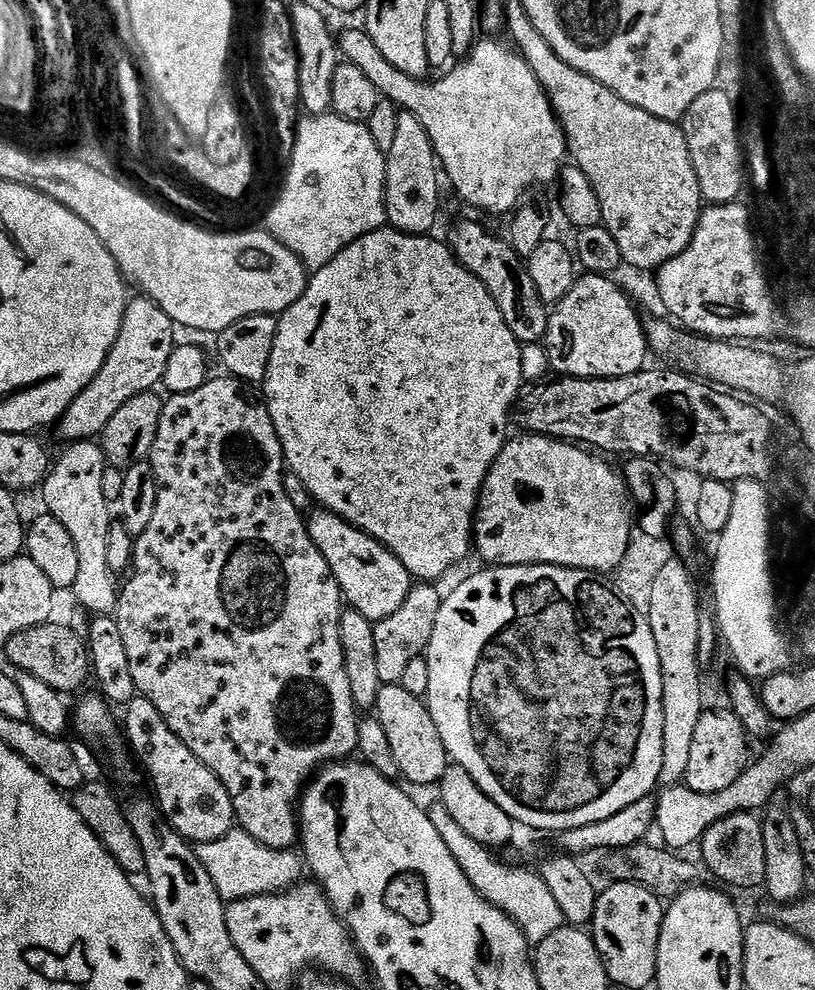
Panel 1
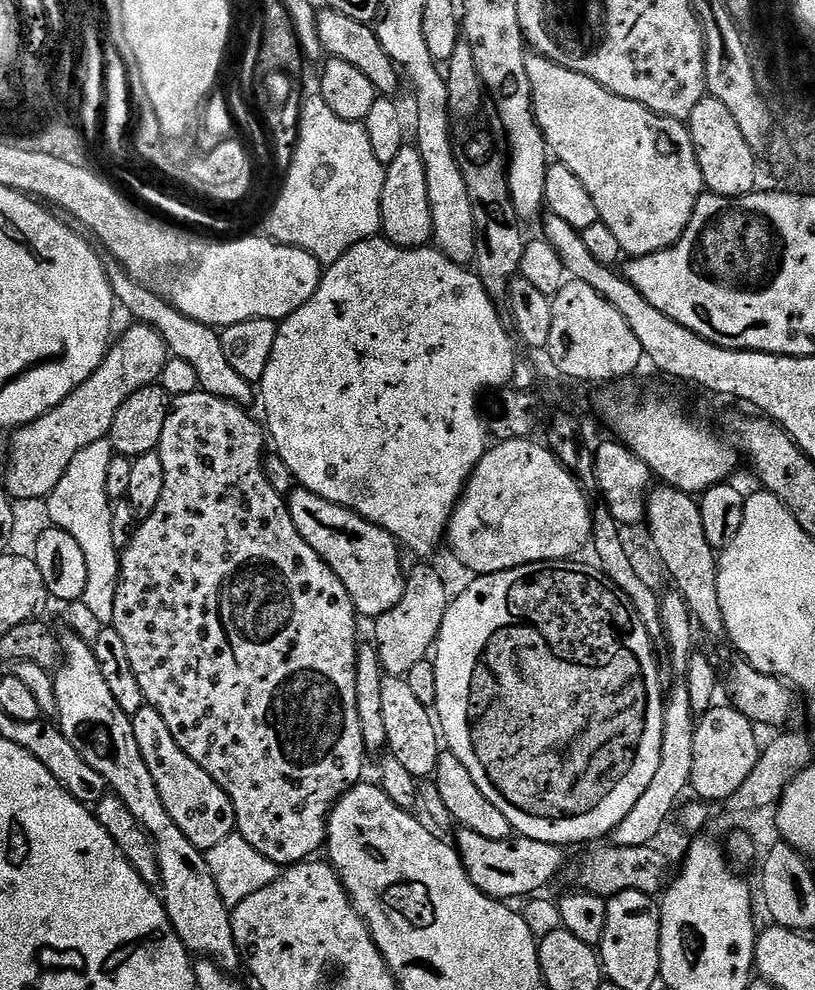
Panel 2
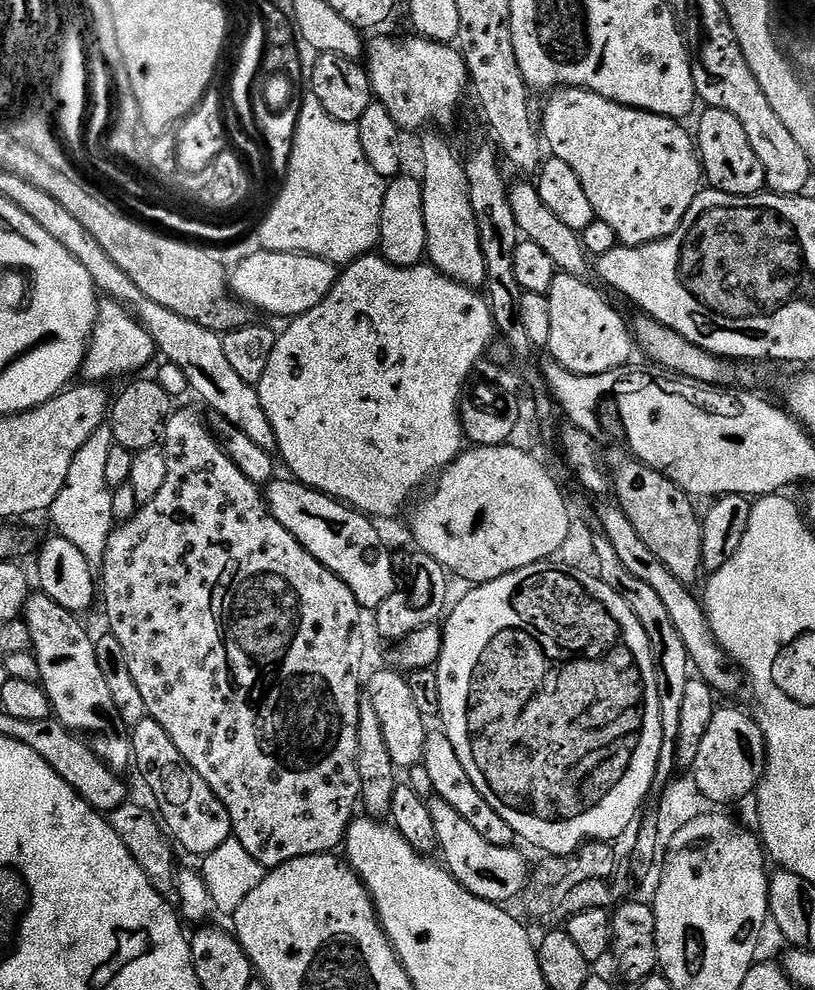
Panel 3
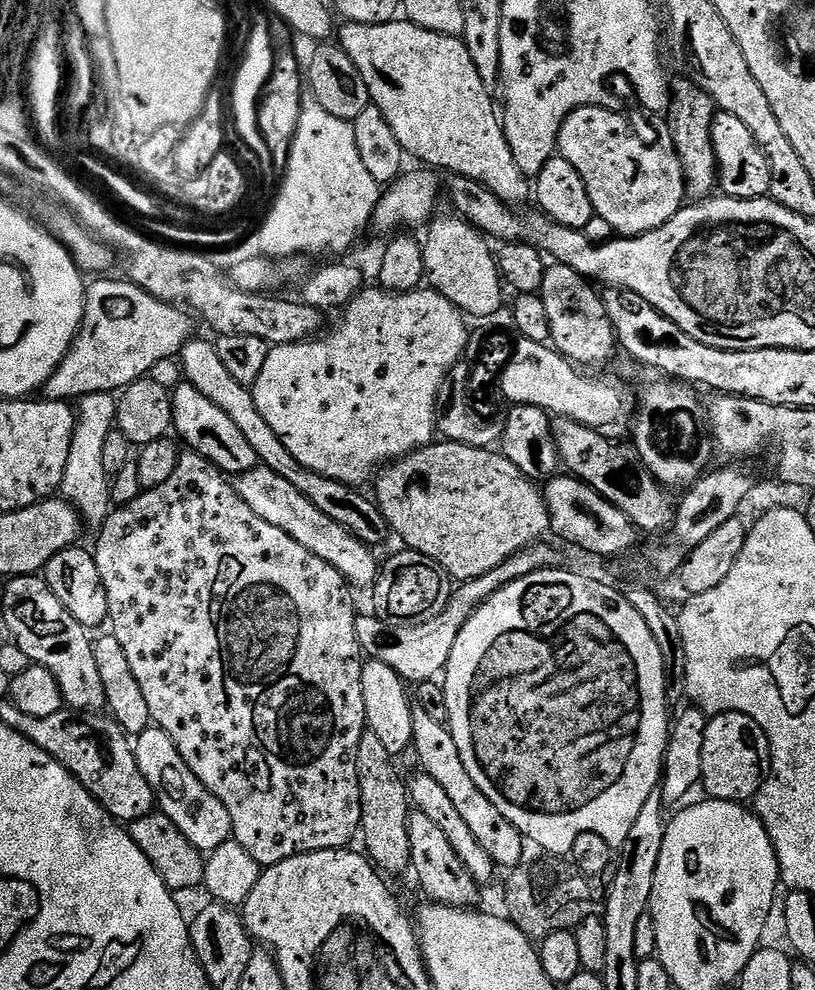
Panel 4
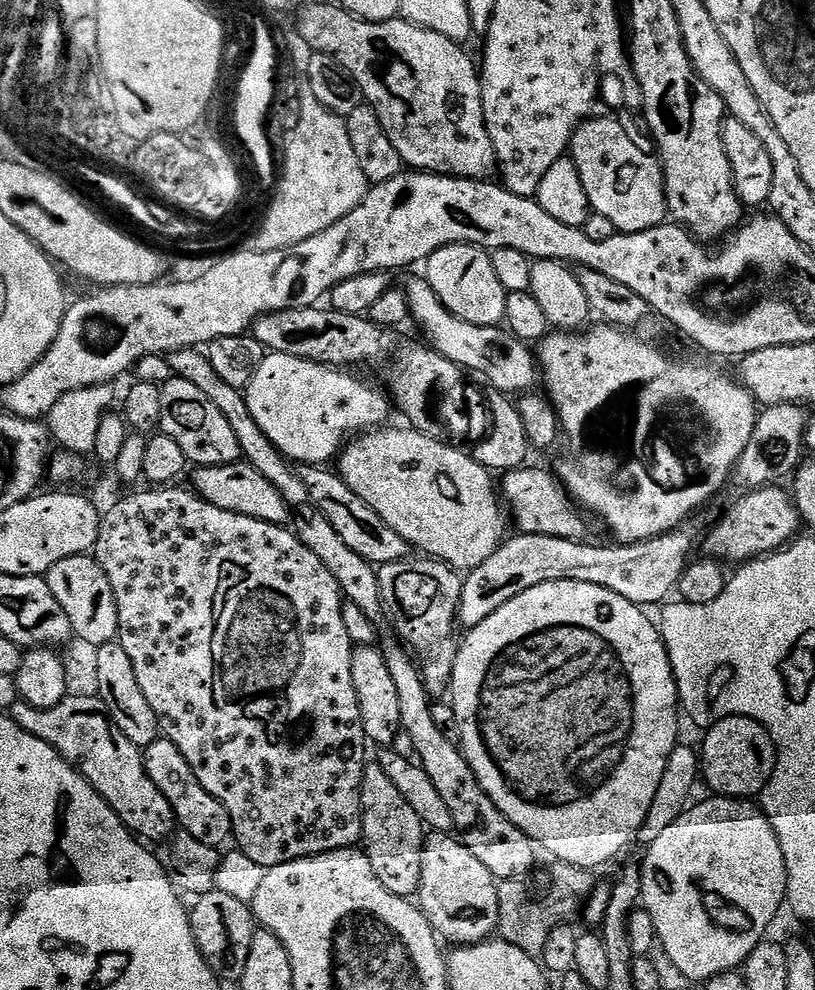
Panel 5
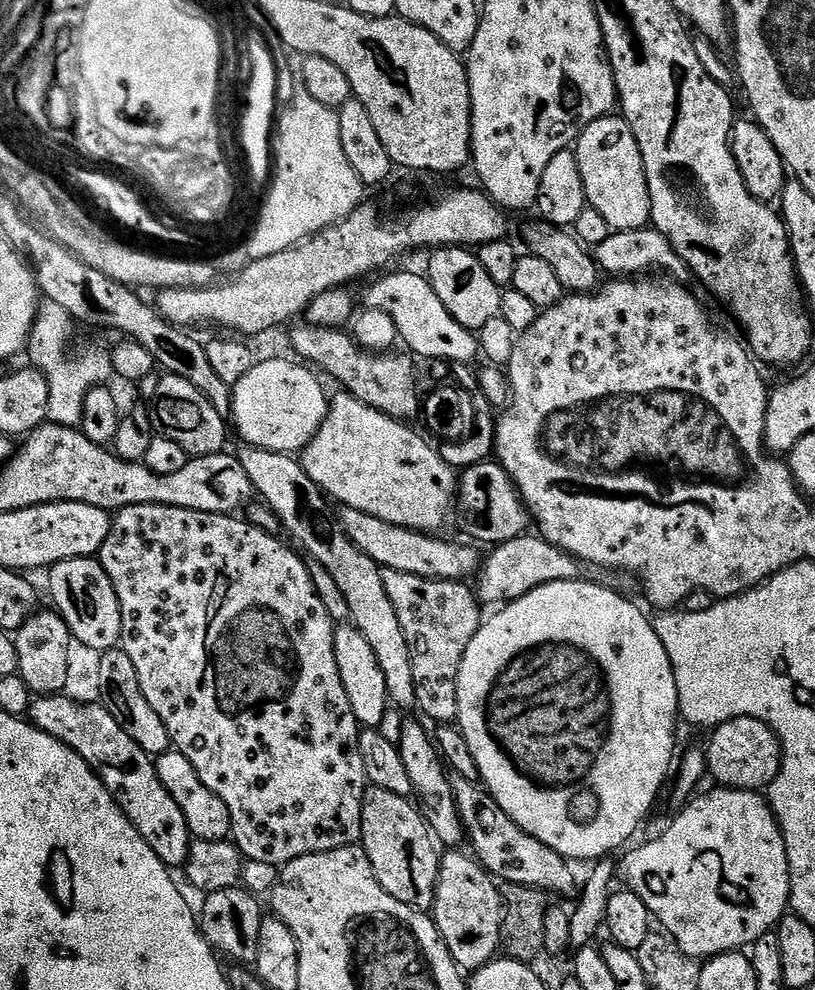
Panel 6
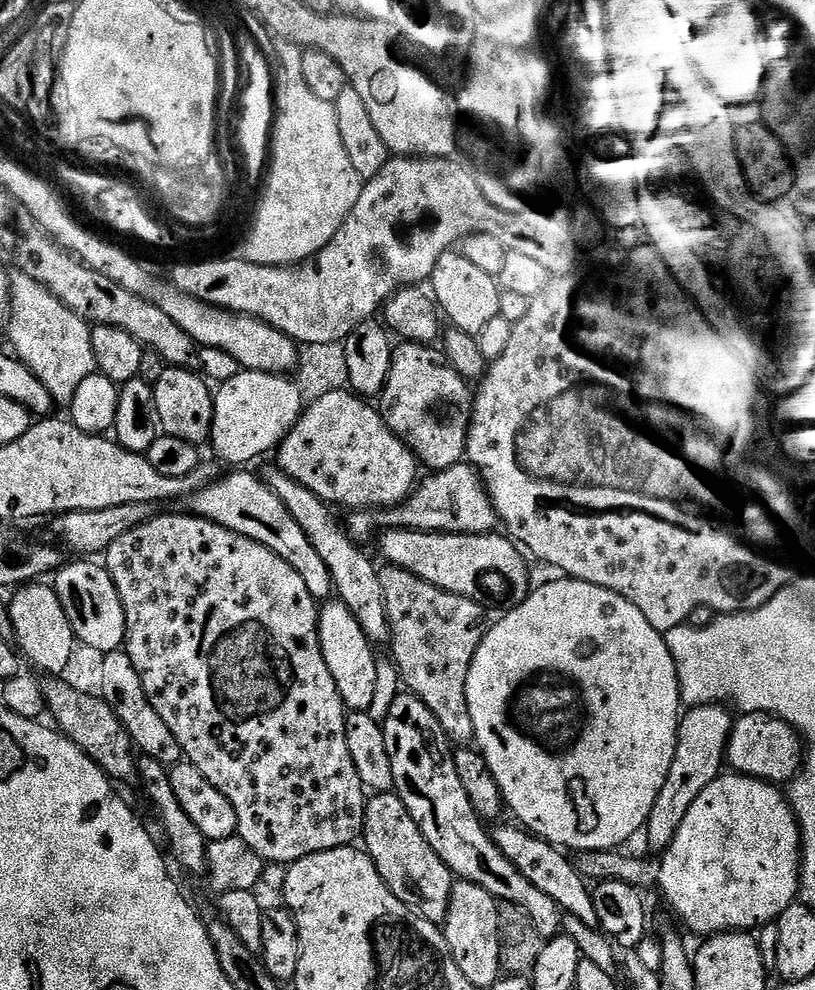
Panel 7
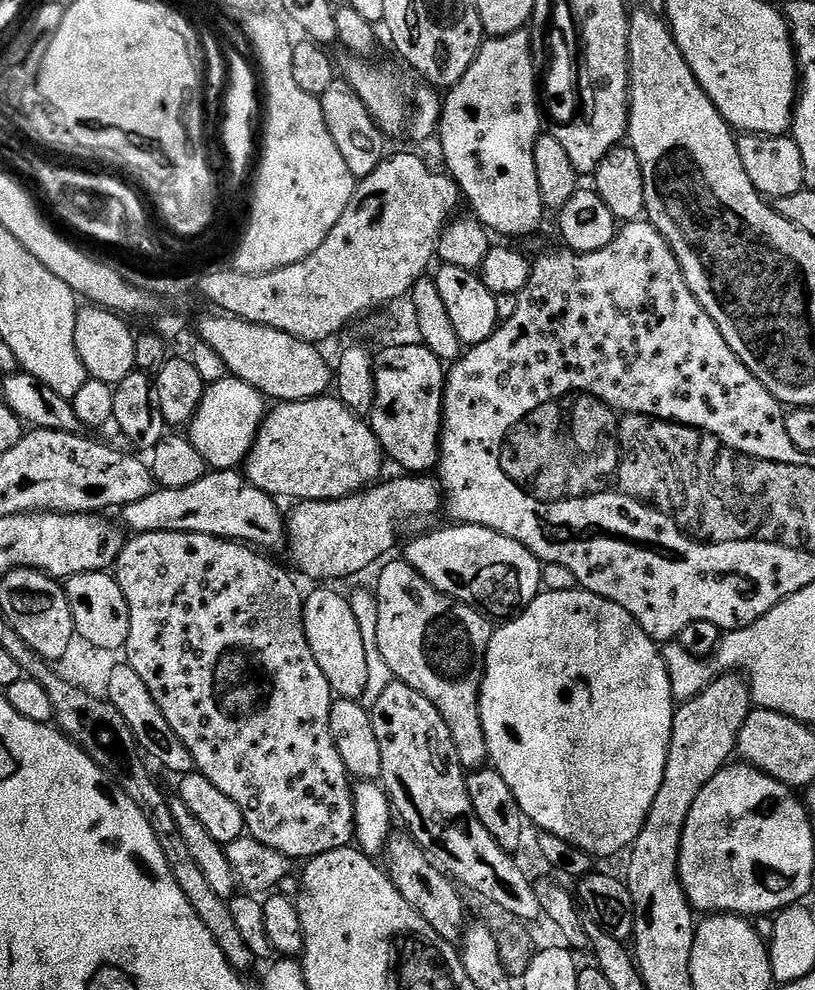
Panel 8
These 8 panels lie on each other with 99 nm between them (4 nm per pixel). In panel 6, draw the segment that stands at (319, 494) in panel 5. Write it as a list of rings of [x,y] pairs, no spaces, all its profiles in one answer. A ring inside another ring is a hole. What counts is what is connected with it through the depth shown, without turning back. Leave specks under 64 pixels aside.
[[[341,507],[338,519],[344,532],[358,546],[358,550],[366,553],[375,564],[381,568],[406,570],[406,574],[429,576],[435,580],[467,581],[467,576],[475,577],[480,571],[482,556],[479,556],[473,545],[451,544],[448,540],[439,540],[441,537],[427,532],[415,532],[412,528],[403,528],[382,522],[362,510]]]

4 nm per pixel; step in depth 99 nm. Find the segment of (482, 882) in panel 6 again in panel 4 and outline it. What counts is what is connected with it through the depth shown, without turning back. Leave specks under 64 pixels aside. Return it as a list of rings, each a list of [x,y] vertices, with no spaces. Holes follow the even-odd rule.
[[[412,810],[408,814],[410,834],[410,868],[431,903],[450,905],[454,908],[472,908],[478,900],[480,886],[469,871],[462,866],[462,858],[454,854],[454,846],[446,839],[445,832],[426,814]]]

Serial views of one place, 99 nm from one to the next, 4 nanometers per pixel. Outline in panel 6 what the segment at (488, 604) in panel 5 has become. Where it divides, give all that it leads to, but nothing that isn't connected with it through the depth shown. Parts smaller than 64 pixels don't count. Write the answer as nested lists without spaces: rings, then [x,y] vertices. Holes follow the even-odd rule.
[[[539,534],[519,536],[505,544],[495,545],[489,552],[492,553],[481,563],[478,573],[478,596],[485,605],[517,600],[530,594],[530,590],[550,582],[581,579],[586,571],[585,565],[576,557],[563,552]]]

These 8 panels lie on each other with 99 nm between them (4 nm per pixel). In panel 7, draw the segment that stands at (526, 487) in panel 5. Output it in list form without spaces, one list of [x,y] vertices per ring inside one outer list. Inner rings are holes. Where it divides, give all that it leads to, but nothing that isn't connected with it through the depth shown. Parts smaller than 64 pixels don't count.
[[[467,462],[455,464],[441,472],[432,472],[425,480],[423,477],[412,489],[412,494],[395,508],[381,508],[377,512],[356,510],[349,516],[352,517],[349,518],[348,524],[346,520],[346,532],[356,542],[364,542],[362,540],[368,540],[372,535],[375,537],[376,527],[380,527],[380,530],[403,528],[405,532],[449,532],[455,536],[486,536],[495,533],[498,528],[498,517],[492,499],[488,496],[488,490],[484,487],[479,472]]]

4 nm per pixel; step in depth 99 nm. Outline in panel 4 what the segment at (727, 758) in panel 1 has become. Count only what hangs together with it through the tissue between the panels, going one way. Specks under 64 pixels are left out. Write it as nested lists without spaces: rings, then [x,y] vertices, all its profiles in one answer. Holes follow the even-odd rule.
[[[724,712],[707,721],[700,784],[711,799],[751,801],[771,770],[772,755],[768,739],[754,718],[746,718],[746,714],[737,712]]]

